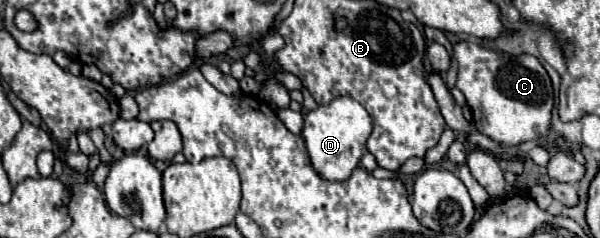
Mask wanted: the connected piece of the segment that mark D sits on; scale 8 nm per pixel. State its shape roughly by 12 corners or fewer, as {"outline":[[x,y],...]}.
{"outline":[[341,96],[303,118],[313,168],[343,182],[359,166],[373,122]]}

